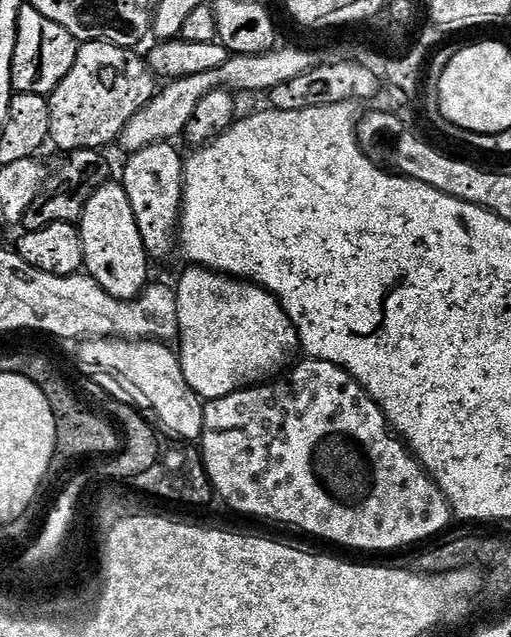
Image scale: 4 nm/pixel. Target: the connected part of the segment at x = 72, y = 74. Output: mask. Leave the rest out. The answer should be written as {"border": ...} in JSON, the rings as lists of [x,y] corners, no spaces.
{"border":[[[83,43],[79,46],[76,53],[76,61],[72,65],[72,69],[68,73],[68,77],[64,77],[64,81],[60,81],[60,85],[56,85],[54,92],[50,94],[50,137],[49,142],[55,143],[56,146],[62,150],[62,153],[69,153],[71,151],[98,151],[106,147],[109,143],[117,144],[122,137],[123,129],[128,125],[136,113],[141,110],[142,107],[147,107],[150,102],[154,100],[156,94],[156,76],[153,71],[150,70],[150,64],[145,58],[142,59],[138,56],[137,50],[129,47],[121,47],[120,45],[112,45],[111,43]]]}

